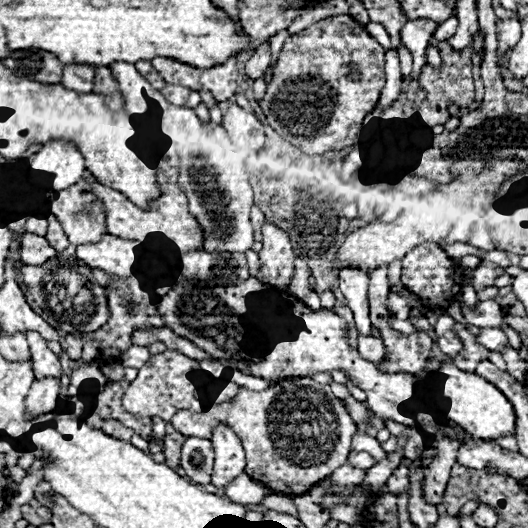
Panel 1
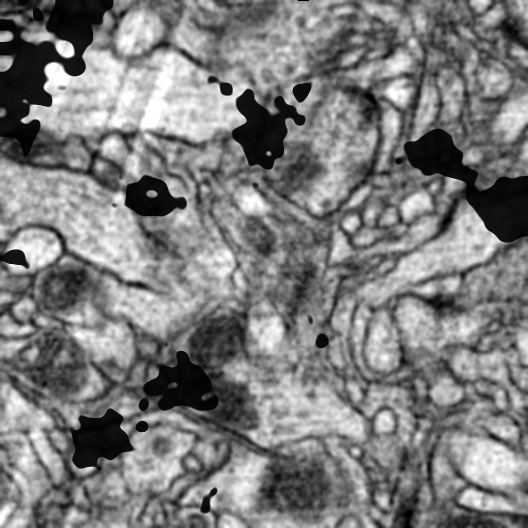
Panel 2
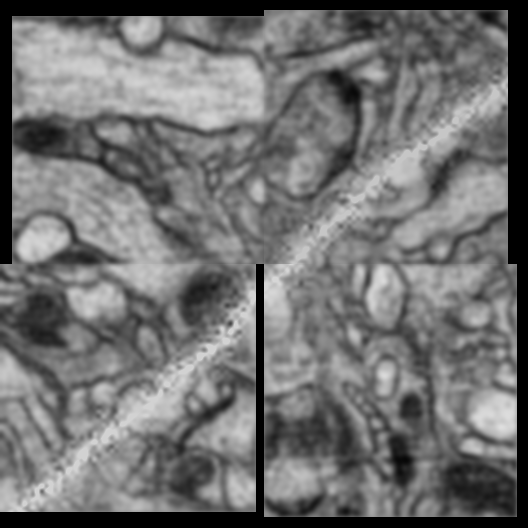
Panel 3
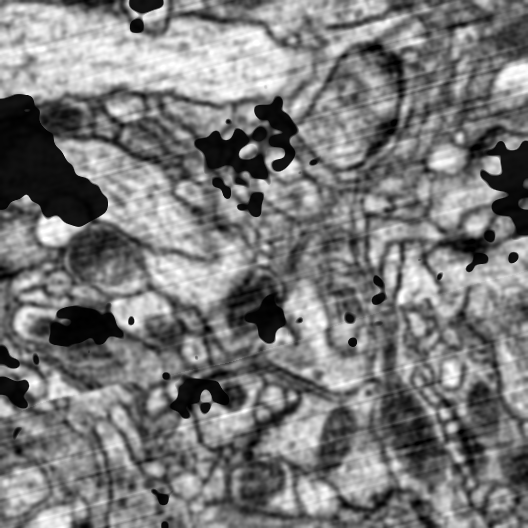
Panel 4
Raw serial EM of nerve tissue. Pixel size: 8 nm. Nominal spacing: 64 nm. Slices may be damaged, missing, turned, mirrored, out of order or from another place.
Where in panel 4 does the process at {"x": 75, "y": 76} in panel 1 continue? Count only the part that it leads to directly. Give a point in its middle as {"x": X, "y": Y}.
{"x": 105, "y": 128}

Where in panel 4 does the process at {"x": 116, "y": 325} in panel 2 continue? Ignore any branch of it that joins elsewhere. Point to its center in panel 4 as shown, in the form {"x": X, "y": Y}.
{"x": 149, "y": 317}

